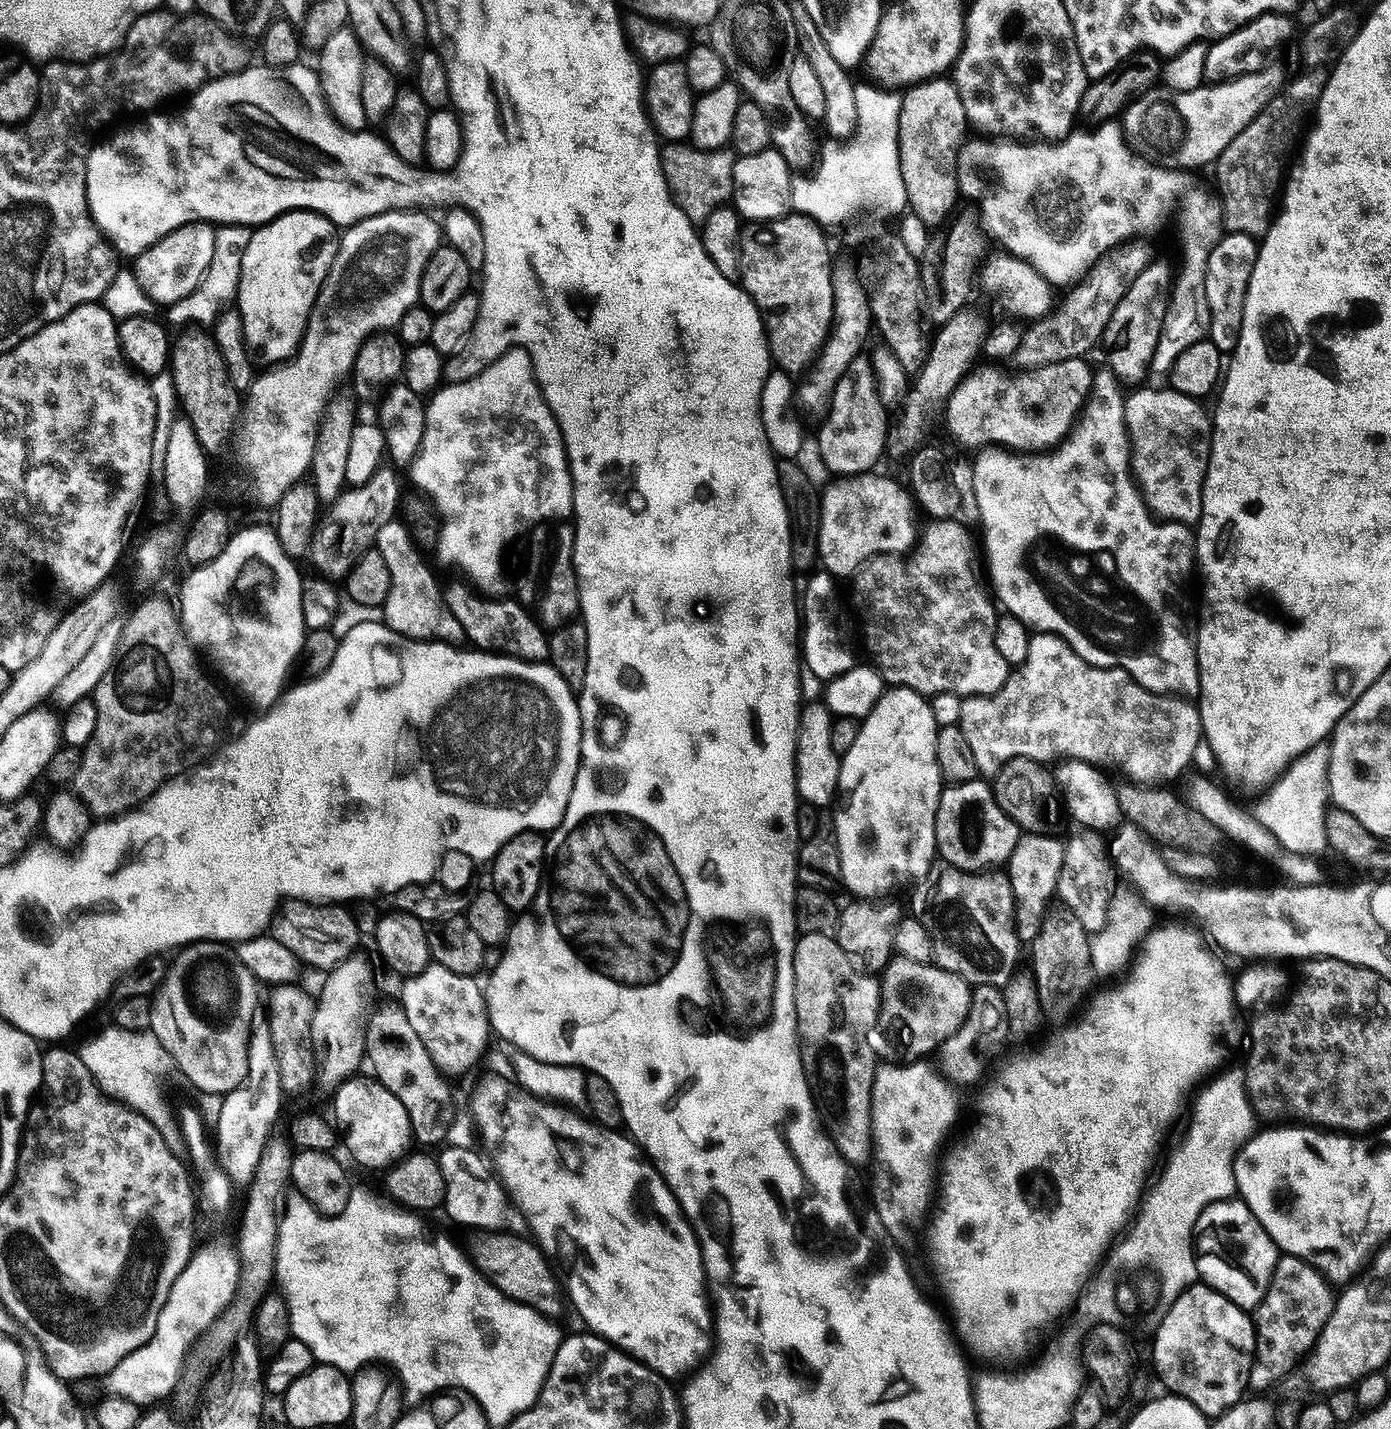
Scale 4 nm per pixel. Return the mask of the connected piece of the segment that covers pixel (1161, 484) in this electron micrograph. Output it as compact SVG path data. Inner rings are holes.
M1171 386L1164 388L1137 387L1126 396L1126 426L1128 443L1132 445L1132 475L1148 503L1148 509L1161 521L1199 525L1202 514L1204 475L1208 472L1208 459L1212 449L1213 417L1194 396L1175 392Z

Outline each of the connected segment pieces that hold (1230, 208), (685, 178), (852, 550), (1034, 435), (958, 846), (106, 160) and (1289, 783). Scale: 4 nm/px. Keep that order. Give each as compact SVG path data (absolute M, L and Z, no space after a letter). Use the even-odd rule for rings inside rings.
M1327 67L1310 68L1301 73L1301 76L1294 77L1289 84L1287 81L1281 87L1276 97L1232 139L1230 146L1226 146L1226 150L1222 150L1222 154L1214 161L1216 184L1220 187L1218 199L1224 209L1224 228L1228 232L1263 238L1273 222L1274 209L1278 204L1278 193L1281 191L1282 181L1286 176L1284 163L1287 162L1292 147L1294 147L1293 152L1297 147L1296 135L1300 132L1300 119L1307 112L1309 115L1315 109L1316 103L1320 101L1320 95L1328 81L1329 69Z
M668 142L660 150L660 165L668 189L672 191L672 200L680 207L682 214L686 214L686 218L690 218L693 222L703 222L710 214L714 214L716 208L725 207L732 199L736 156L732 152L726 156L708 156L710 151L711 148L698 148L691 142Z
M870 471L859 476L841 476L820 492L820 536L816 540L818 560L821 565L824 563L826 571L836 576L855 577L866 564L870 552L904 548L912 538L911 522L918 518L918 512L911 491L901 481L900 485L896 480L876 475L875 471Z
M1070 358L1066 362L1054 362L1050 366L1042 366L1041 368L1034 368L1031 370L1021 371L1020 376L1003 376L1002 373L998 372L997 367L988 366L992 368L980 368L977 367L975 370L969 371L968 375L961 380L959 386L957 386L948 399L947 404L942 409L942 417L944 416L944 424L948 427L948 432L961 444L964 448L972 448L971 450L980 450L985 446L999 446L1004 450L1011 450L1016 454L1040 454L1045 450L1051 450L1072 431L1076 424L1078 417L1081 415L1082 409L1084 408L1089 393L1092 391L1092 378L1094 375L1093 365L1088 365L1089 361L1084 358Z
M977 778L945 787L936 811L936 850L945 865L964 872L983 873L1007 865L1022 837L1022 829L998 806L991 787Z
M297 62L285 68L270 68L267 66L249 66L226 76L217 76L215 80L207 81L201 88L187 97L188 105L177 116L167 116L164 110L156 110L145 120L124 128L121 132L113 134L109 140L101 144L93 143L88 150L88 161L85 162L86 186L82 189L82 196L88 199L87 215L91 216L101 237L121 257L135 258L145 252L151 244L158 242L166 234L173 232L178 226L189 224L195 220L207 220L222 224L246 224L259 226L267 224L275 216L293 210L307 210L318 212L331 222L334 218L334 182L332 182L332 124L335 118L324 100L324 92L320 88L320 78L315 71L312 72Z
M1321 742L1310 750L1302 753L1297 760L1293 760L1290 767L1274 781L1267 789L1268 792L1254 808L1254 815L1258 823L1266 828L1287 851L1296 851L1300 855L1319 857L1319 852L1327 853L1328 826L1327 818L1330 811L1330 797L1328 795L1328 767L1330 754L1328 744Z

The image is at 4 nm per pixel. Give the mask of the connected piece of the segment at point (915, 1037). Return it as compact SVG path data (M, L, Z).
M893 955L888 965L882 969L882 1001L878 1024L881 1029L884 1027L884 1032L901 1061L916 1062L927 1057L924 1056L927 1052L935 1053L940 1045L964 1025L964 1020L968 1017L972 1006L972 988L967 980L960 977L959 971L947 972L940 967L944 966L936 962L910 962L909 959Z

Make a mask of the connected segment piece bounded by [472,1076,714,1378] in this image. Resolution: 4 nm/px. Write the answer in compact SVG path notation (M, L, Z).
M490 1076L482 1081L472 1096L472 1116L476 1119L476 1128L480 1131L481 1138L484 1139L483 1151L507 1199L509 1201L512 1199L516 1203L517 1210L522 1215L528 1216L528 1224L532 1227L531 1235L535 1243L558 1269L562 1277L563 1291L571 1307L573 1304L577 1314L588 1323L587 1331L615 1344L621 1352L627 1352L629 1356L633 1356L635 1360L639 1360L641 1364L645 1364L662 1377L673 1378L672 1376L684 1375L687 1377L707 1361L714 1348L714 1312L706 1295L704 1259L700 1253L700 1243L696 1240L696 1231L680 1211L680 1204L665 1184L663 1176L652 1167L651 1163L642 1159L642 1153L635 1140L625 1135L623 1131L603 1127L588 1118L580 1120L572 1115L574 1114L565 1107L532 1096L511 1079L503 1080L500 1076Z

